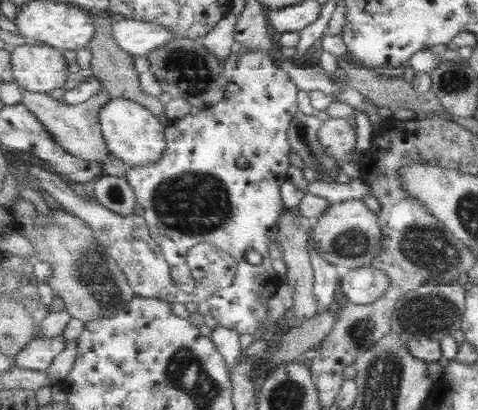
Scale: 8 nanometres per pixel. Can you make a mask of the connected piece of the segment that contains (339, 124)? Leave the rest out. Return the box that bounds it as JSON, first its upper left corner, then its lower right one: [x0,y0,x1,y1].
[319,117,357,161]

